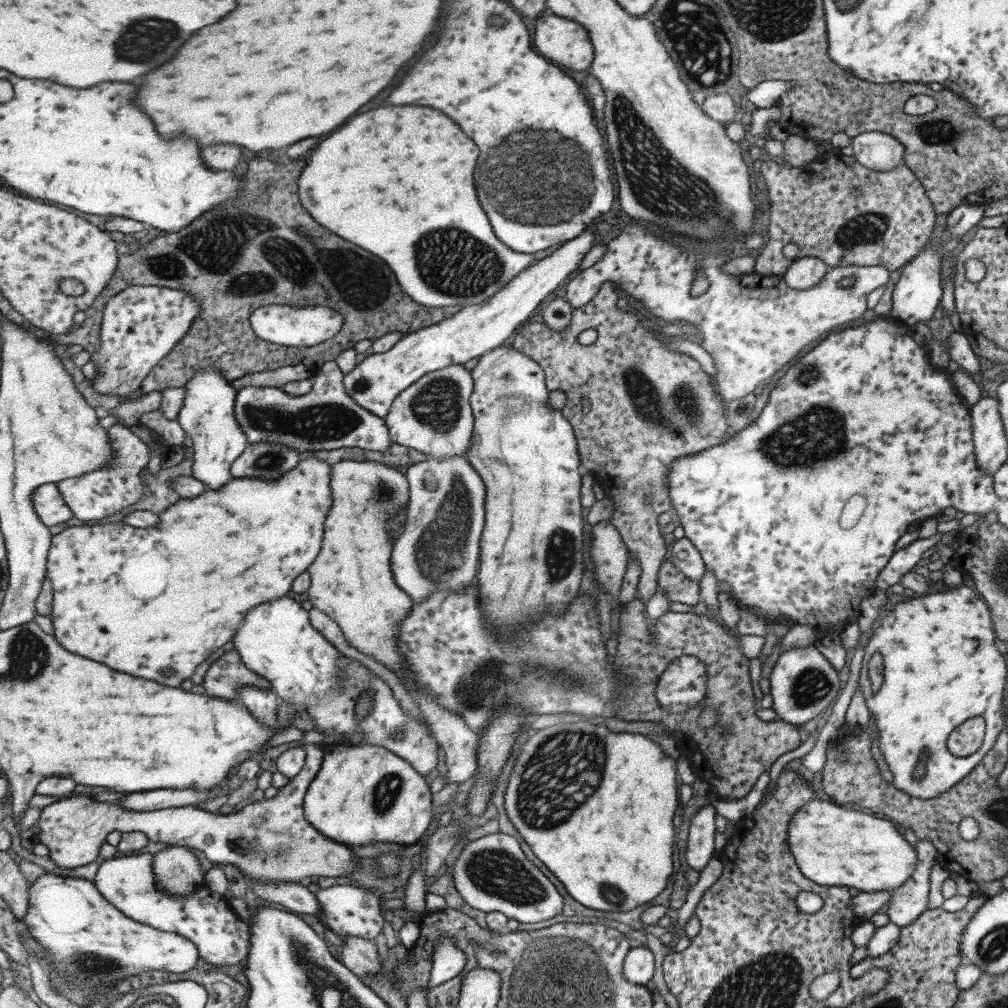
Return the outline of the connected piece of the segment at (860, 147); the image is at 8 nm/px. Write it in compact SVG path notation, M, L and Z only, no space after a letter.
M871 131L851 140L854 159L861 167L883 172L902 165L904 148L895 137Z

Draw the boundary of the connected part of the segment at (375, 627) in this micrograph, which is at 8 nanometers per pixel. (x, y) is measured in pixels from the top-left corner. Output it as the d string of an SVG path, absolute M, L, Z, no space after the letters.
M342 460L332 466L331 488L334 492L334 507L326 520L323 550L308 570L312 578L308 600L313 607L337 622L351 646L369 654L371 658L393 670L399 678L403 678L407 660L399 650L397 638L401 630L399 624L411 614L413 600L393 580L391 554L396 540L392 537L390 518L401 513L410 502L410 480L405 471L376 460Z

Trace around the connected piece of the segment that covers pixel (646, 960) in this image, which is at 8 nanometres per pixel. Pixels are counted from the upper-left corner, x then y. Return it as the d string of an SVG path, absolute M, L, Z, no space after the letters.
M646 946L630 948L622 962L622 975L627 982L646 986L651 981L655 960Z

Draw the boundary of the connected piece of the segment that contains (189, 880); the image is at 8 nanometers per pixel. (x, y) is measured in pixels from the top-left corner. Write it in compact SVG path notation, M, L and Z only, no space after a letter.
M169 845L165 850L154 854L154 869L155 880L158 884L155 884L159 888L159 892L169 892L173 896L179 896L179 898L187 898L187 896L195 896L201 892L201 888L207 888L206 872L201 870L201 862L197 860L197 856L193 852L189 851L187 847L175 847Z

